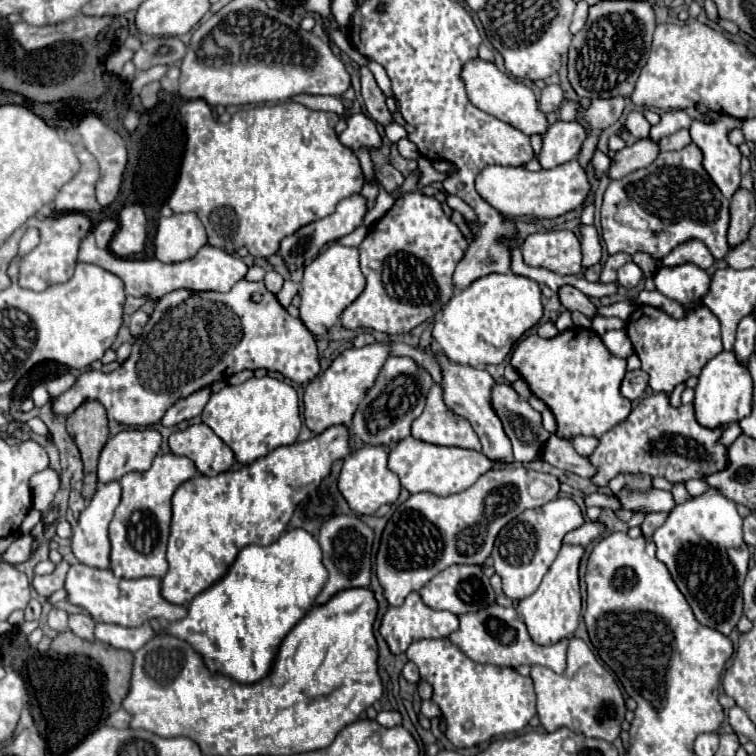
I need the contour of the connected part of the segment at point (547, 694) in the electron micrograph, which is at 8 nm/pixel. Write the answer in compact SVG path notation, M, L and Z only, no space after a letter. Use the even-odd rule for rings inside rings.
M571 638L567 650L567 670L563 674L555 674L543 666L533 666L531 678L537 692L537 716L547 732L555 732L565 726L573 732L585 734L587 738L601 738L607 742L613 742L619 736L625 716L625 700L615 678L597 662L595 654L581 638ZM605 706L611 710L607 718L603 714Z

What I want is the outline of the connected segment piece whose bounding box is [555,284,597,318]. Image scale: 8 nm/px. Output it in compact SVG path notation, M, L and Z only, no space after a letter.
M565 284L565 286L561 286L555 294L559 296L559 302L561 302L567 310L579 310L579 312L583 312L587 318L593 318L595 312L597 312L597 308L589 302L589 298L587 298L583 292L579 292L575 286Z

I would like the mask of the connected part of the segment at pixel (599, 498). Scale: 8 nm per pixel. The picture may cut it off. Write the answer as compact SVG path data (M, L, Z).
M593 492L593 494L585 496L585 504L587 506L599 506L599 508L611 508L613 512L617 512L617 510L623 508L619 504L619 500L615 500L613 494L605 494L605 492Z

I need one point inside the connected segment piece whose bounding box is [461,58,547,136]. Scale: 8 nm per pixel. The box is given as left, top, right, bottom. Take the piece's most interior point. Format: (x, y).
(489, 89)

